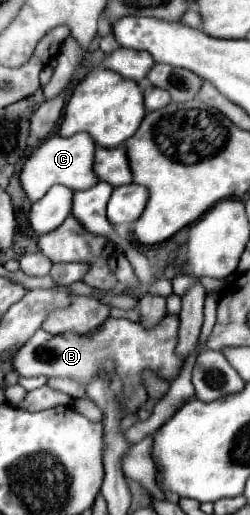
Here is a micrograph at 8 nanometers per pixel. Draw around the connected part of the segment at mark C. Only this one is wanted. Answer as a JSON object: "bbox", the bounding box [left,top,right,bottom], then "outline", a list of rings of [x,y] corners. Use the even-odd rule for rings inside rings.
{"bbox":[20,133,98,203],"outline":[[[76,133],[72,137],[58,137],[50,135],[46,137],[38,147],[32,149],[32,153],[24,159],[22,171],[20,171],[20,185],[30,199],[30,203],[42,199],[46,191],[52,185],[64,185],[72,191],[84,191],[98,183],[96,175],[92,175],[92,155],[96,145],[92,143],[92,137],[84,133]]]}

